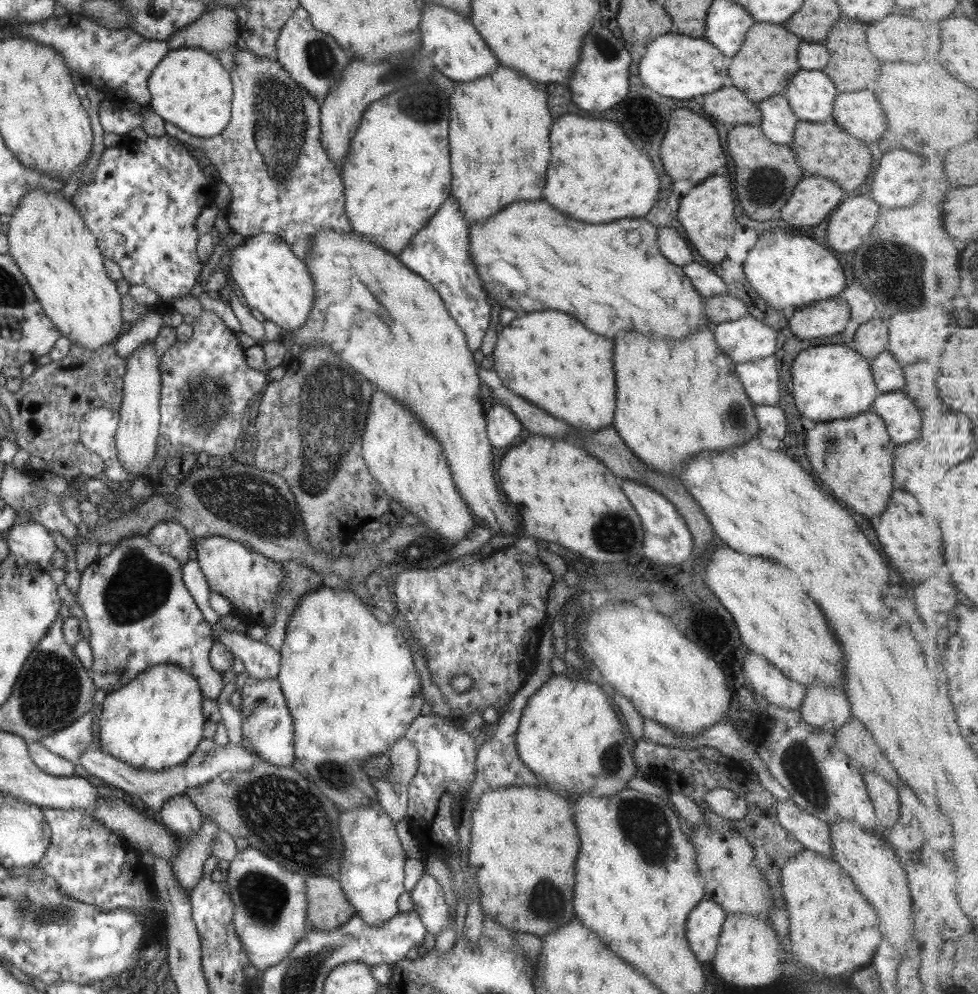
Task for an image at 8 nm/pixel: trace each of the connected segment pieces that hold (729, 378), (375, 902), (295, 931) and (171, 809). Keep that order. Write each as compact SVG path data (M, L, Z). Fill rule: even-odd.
M699 326L699 328L705 328L705 330L699 330L695 332L693 336L689 336L687 340L683 340L681 344L669 344L661 338L645 338L645 336L639 336L635 332L627 332L627 334L619 334L613 342L613 372L615 372L615 386L617 386L617 404L615 404L615 416L613 416L612 427L615 428L617 434L622 438L625 446L635 454L643 462L661 472L667 474L667 476L673 477L677 474L677 470L681 471L685 468L685 462L703 452L703 450L729 450L729 446L743 446L745 442L749 442L749 438L757 438L757 432L759 432L759 425L757 425L757 419L753 415L753 405L749 403L749 397L745 396L743 386L735 376L733 370L733 364L729 362L729 366L717 366L717 358L725 358L725 354L720 351L719 346L714 341L714 332L707 326Z
M377 802L369 806L357 806L353 810L338 810L337 821L339 821L339 833L343 839L343 855L341 865L337 872L337 881L347 899L353 906L355 912L363 922L369 926L379 926L393 918L397 914L397 898L403 892L403 867L406 860L405 854L395 835L393 820L385 814Z
M249 846L237 852L229 862L222 884L233 904L231 922L235 934L253 968L264 971L275 966L281 958L286 958L286 954L307 931L303 880L300 874L287 870Z
M184 795L173 796L159 809L161 825L177 837L193 835L201 827L202 815L193 805L193 801Z

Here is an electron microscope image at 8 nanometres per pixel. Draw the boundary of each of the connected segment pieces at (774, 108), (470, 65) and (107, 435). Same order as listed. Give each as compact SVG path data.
M783 93L761 100L757 108L761 113L759 127L763 136L773 144L789 146L797 120Z
M425 6L421 16L421 51L429 56L433 66L453 82L473 82L480 76L493 72L497 59L487 48L479 33L475 31L470 19L455 14L443 6Z
M97 408L87 411L78 425L79 442L99 456L103 462L103 474L113 482L132 482L133 477L123 469L117 459L114 434L120 419L118 411Z

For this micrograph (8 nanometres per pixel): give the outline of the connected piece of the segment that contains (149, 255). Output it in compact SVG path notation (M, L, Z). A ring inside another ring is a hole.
M165 134L160 137L146 137L145 140L141 142L131 141L126 148L104 147L98 164L92 172L92 180L85 182L81 186L77 186L75 193L70 198L70 202L73 204L75 210L81 214L89 233L96 239L101 257L119 266L122 278L125 279L129 286L145 285L151 288L151 290L157 294L158 299L164 301L167 307L171 309L171 303L175 298L181 298L191 294L190 290L203 268L203 264L199 261L196 254L196 243L200 235L195 230L195 220L197 220L199 212L212 203L212 197L213 185L205 179L203 171L201 171L201 168L197 165L191 152L181 146L177 140L173 140L173 138L169 138L169 135Z

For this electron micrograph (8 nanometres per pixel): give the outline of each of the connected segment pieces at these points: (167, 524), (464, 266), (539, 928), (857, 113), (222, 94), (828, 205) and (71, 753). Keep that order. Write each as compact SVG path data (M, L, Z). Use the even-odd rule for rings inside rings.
M162 520L149 529L144 536L163 554L169 554L182 565L188 561L187 554L193 548L193 542L185 532L185 528L176 520Z
M453 198L440 205L437 214L429 218L427 226L421 228L410 244L397 257L398 262L411 273L429 283L442 300L447 314L457 323L465 335L467 348L471 353L479 350L485 330L491 320L491 306L487 304L481 279L469 255L468 224L459 212Z
M509 786L497 788L481 794L479 799L475 800L475 807L470 815L470 842L468 846L468 866L475 877L477 883L477 897L482 912L493 919L496 923L507 929L517 930L517 932L529 933L535 936L547 934L549 930L555 930L557 926L565 926L571 918L574 918L571 898L573 898L573 866L577 858L579 846L579 835L573 822L573 812L569 804L559 798L557 794L548 789L541 789L531 786Z
M869 90L839 94L833 98L832 122L857 140L879 140L885 126L885 116Z
M181 47L169 49L169 52L157 63L150 72L147 88L150 94L148 106L153 108L155 114L165 122L173 124L179 130L202 139L215 137L223 129L230 119L230 106L232 99L232 84L229 73L217 60L214 54L193 47Z
M807 176L797 182L793 198L781 208L779 218L791 226L813 226L819 224L841 200L843 192L839 186L825 178Z
M89 710L88 714L81 716L76 722L48 736L41 737L39 743L49 753L55 754L74 764L80 758L81 752L90 748L95 735L95 717Z

